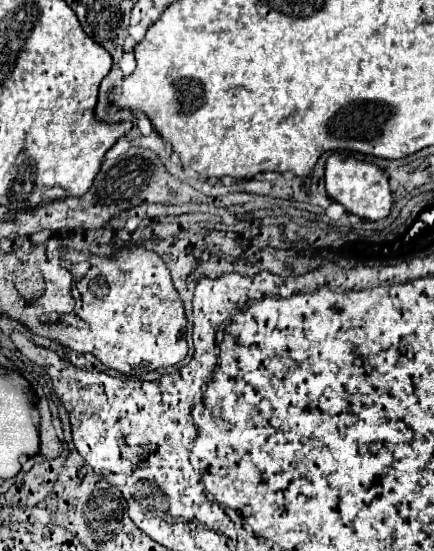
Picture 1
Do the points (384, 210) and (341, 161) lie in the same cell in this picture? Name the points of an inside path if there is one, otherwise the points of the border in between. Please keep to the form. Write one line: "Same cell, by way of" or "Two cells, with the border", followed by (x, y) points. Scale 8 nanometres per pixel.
Same cell, by way of (359, 189)

